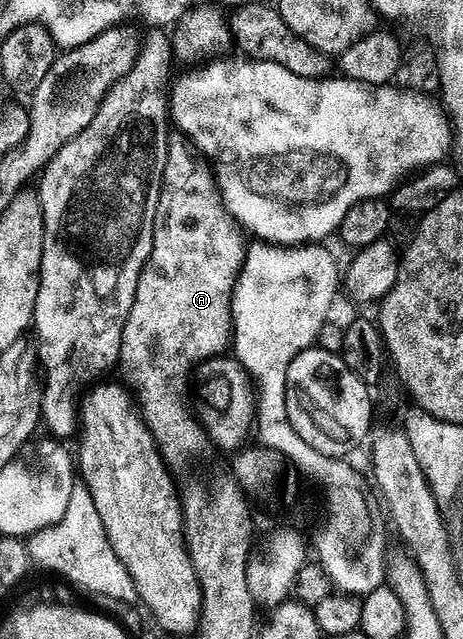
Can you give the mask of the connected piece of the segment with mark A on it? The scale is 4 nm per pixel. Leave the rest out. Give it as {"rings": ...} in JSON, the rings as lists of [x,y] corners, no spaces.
{"rings":[[[177,131],[168,134],[157,212],[159,233],[153,233],[155,257],[149,257],[137,279],[137,295],[133,295],[133,307],[129,307],[129,315],[125,319],[125,331],[121,331],[117,369],[123,372],[122,380],[139,416],[153,435],[160,455],[168,466],[175,467],[178,461],[203,457],[213,449],[213,442],[193,408],[189,390],[193,385],[193,370],[211,357],[220,356],[226,350],[223,348],[232,344],[231,293],[235,290],[248,242],[243,241],[244,230],[226,207],[212,166],[194,152],[192,142]]]}

